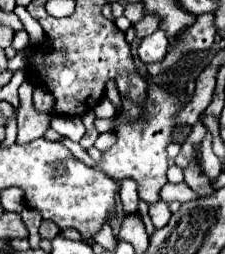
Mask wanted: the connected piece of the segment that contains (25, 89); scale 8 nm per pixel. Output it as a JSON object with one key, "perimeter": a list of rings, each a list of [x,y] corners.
{"perimeter":[[[25,80],[18,89],[19,108],[17,108],[17,124],[19,124],[19,134],[17,134],[17,144],[27,144],[31,140],[37,140],[49,130],[51,116],[35,110],[33,106],[33,92],[35,84]]]}

